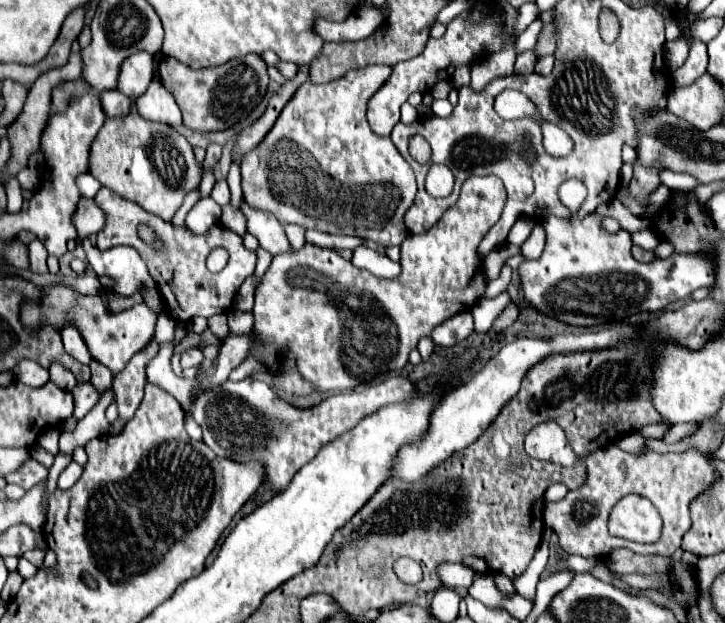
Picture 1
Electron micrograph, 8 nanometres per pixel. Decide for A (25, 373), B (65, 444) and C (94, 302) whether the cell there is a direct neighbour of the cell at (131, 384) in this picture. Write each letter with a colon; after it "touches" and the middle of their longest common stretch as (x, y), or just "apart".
A: apart
B: touches (113, 394)
C: touches (132, 356)

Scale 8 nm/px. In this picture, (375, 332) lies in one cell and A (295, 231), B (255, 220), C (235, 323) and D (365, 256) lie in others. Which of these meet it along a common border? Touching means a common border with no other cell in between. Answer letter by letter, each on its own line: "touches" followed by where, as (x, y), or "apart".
A: touches (300, 249)
B: touches (282, 253)
C: touches (254, 319)
D: touches (375, 274)

